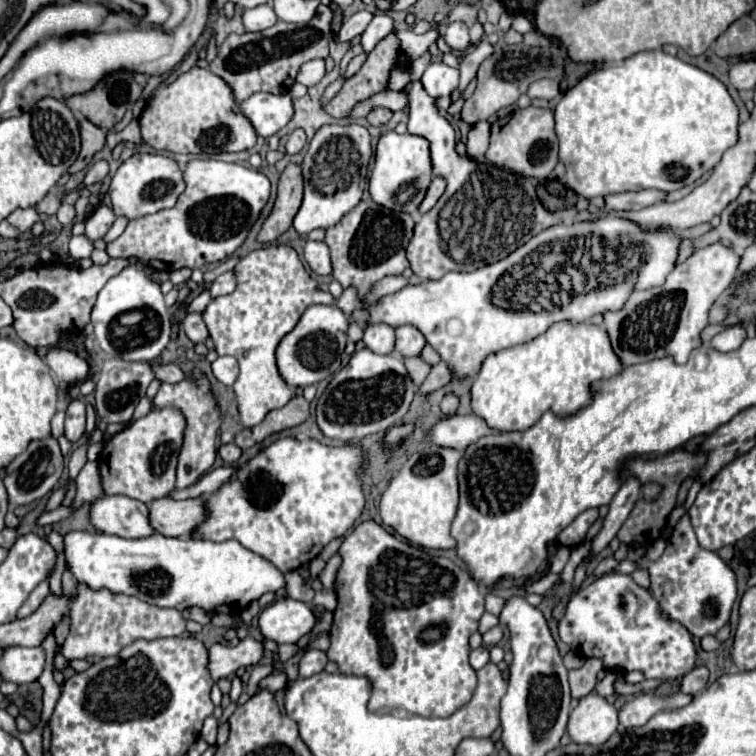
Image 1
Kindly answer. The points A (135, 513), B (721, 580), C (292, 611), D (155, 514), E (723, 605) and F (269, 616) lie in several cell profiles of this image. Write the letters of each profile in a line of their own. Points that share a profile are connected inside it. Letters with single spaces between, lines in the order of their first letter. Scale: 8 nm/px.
A
B E
C F
D

